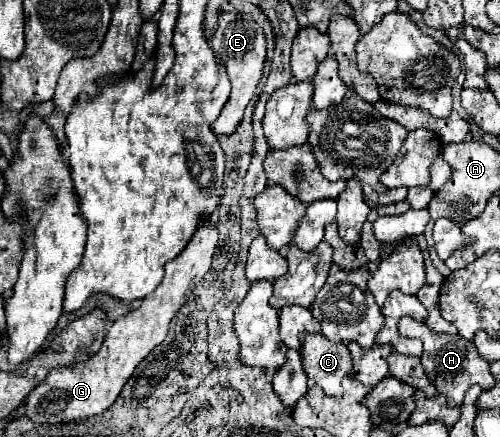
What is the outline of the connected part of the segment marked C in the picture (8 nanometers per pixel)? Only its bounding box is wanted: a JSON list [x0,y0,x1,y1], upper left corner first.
[301,332,351,396]

